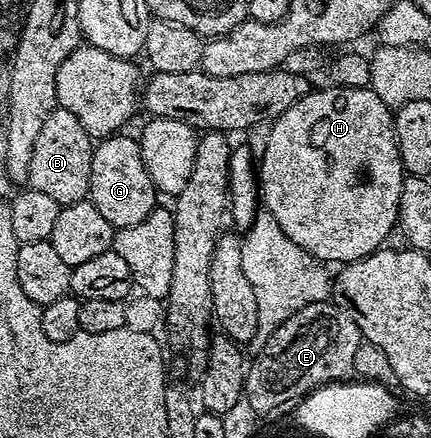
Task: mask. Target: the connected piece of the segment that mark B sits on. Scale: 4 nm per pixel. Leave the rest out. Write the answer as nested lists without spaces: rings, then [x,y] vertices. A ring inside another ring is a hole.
[[[55,109],[45,116],[41,133],[33,144],[33,161],[29,164],[29,186],[46,192],[60,206],[84,201],[91,188],[91,152],[93,139],[81,128],[81,120],[68,110]]]

